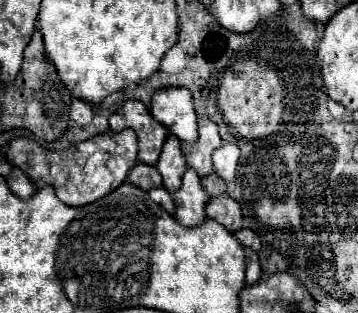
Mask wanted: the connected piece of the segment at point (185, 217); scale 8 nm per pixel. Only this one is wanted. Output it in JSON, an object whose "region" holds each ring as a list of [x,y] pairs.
{"region":[[[192,168],[186,170],[186,174],[182,178],[182,186],[180,186],[180,190],[176,190],[172,194],[172,198],[176,204],[174,216],[182,226],[194,228],[206,220],[204,208],[206,208],[210,196],[208,196],[208,192],[204,192],[204,188],[200,184],[200,176],[196,176],[196,172],[192,172]]]}

